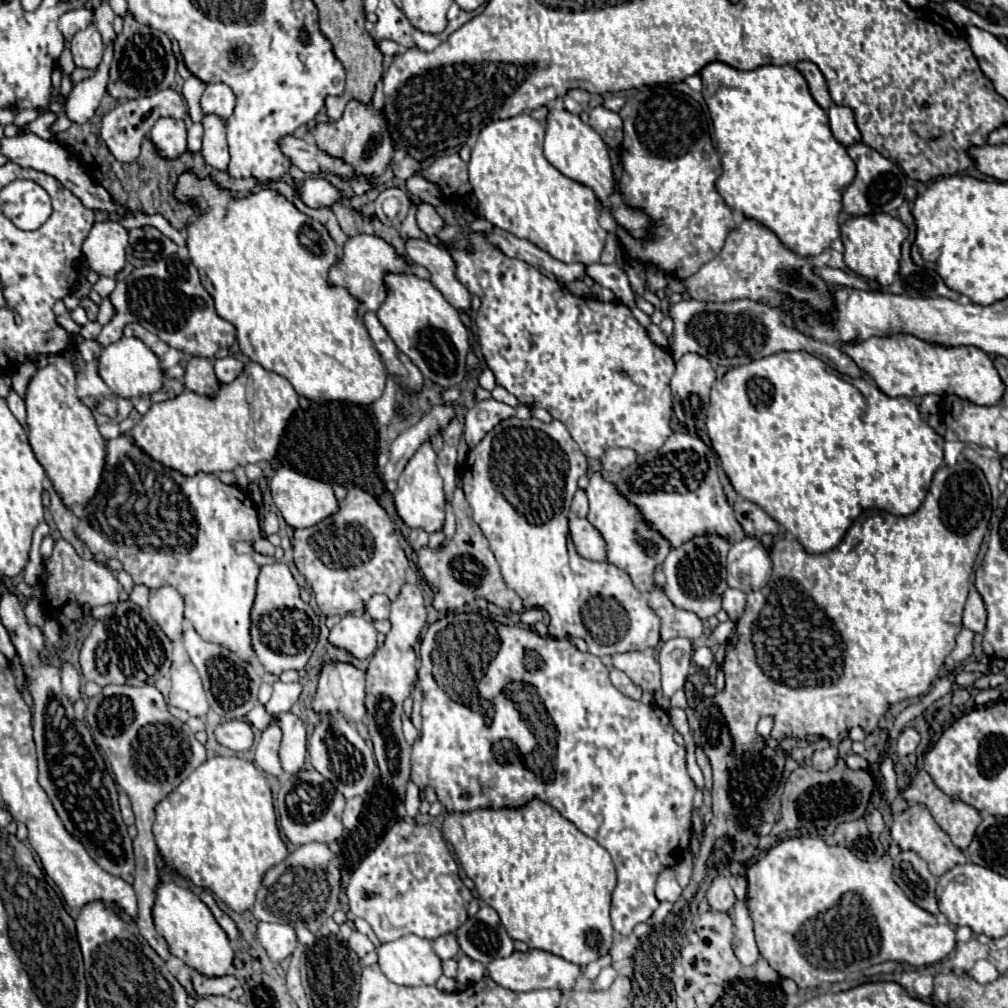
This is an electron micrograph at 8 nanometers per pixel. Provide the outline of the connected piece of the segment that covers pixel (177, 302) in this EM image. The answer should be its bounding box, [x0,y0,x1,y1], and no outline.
[97,255,235,359]

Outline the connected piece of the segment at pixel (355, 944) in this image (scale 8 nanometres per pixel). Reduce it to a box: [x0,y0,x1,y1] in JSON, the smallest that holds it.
[349,931,373,957]

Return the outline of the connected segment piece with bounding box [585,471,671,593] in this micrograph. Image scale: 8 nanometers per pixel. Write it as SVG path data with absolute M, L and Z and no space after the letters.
M597 471L589 477L589 485L585 491L589 497L587 519L591 521L591 525L595 525L601 531L601 535L607 543L607 561L613 563L615 567L627 571L633 579L633 585L641 593L651 591L651 585L655 585L655 581L653 581L655 567L661 565L665 561L667 553L671 551L669 541L657 529L651 529L651 525L647 525L647 521L643 521L643 517L639 517L639 509L635 509L635 505L631 505L631 501L627 501L627 497L619 497L619 491L615 489L615 485L609 483L601 471Z

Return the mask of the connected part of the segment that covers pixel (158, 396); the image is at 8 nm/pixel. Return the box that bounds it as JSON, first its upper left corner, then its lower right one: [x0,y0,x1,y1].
[151,379,185,401]

